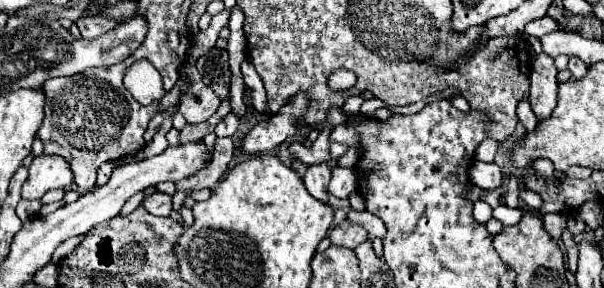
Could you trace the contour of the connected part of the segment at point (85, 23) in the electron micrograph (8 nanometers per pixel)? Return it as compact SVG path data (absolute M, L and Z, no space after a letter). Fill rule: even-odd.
M94 16L94 18L78 18L76 24L84 38L96 38L102 32L108 32L110 28L114 28L118 24L118 20L106 18L106 16Z

